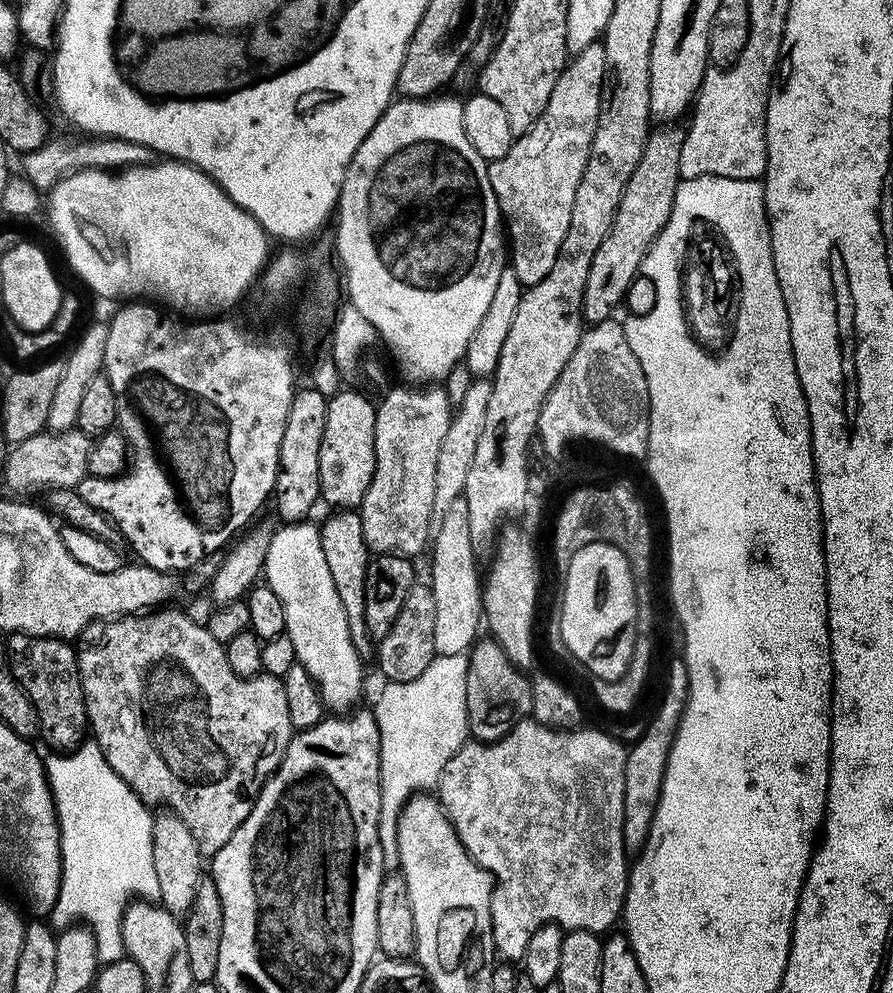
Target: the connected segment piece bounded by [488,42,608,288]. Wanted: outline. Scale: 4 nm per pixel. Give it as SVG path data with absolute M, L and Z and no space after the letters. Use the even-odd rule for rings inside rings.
M603 43L591 44L575 53L554 82L554 90L550 90L550 102L546 102L546 110L542 110L538 122L530 126L525 136L513 139L505 156L488 165L490 186L496 195L502 224L506 229L506 240L510 245L510 266L524 288L532 288L542 282L546 274L550 274L550 266L554 266L558 258L562 238L566 238L566 230L570 230L570 210L574 210L574 194L578 191L578 182L582 182L582 174L590 158L590 146L594 142L594 132L598 130L600 96L606 87L607 74L608 63Z

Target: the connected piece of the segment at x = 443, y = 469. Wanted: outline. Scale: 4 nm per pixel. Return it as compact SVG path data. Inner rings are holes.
M473 379L466 398L454 408L450 430L446 430L446 438L442 438L442 450L438 450L438 471L434 477L433 517L444 516L454 500L464 495L466 474L474 462L474 450L478 446L478 441L482 439L482 429L486 427L486 406L490 402L491 389L491 379Z

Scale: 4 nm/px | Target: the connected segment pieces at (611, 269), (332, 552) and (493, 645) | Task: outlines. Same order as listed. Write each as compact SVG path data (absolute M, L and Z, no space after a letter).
M660 126L657 132L656 129L649 131L642 158L634 174L630 174L630 182L626 182L622 202L618 202L610 234L602 238L602 246L598 246L598 254L594 254L590 275L586 278L582 298L585 325L613 319L615 312L612 311L625 303L628 287L633 279L641 275L640 263L670 218L674 194L681 181L678 158L682 154L682 142L686 135L683 127L676 127L680 126Z
M336 510L319 525L322 538L322 550L326 553L326 562L330 566L330 574L334 577L334 590L338 590L338 598L342 598L342 610L346 610L346 622L350 626L350 638L360 652L360 659L368 662L374 656L374 641L366 630L366 570L370 559L370 549L362 534L362 522L359 511Z
M491 638L477 639L472 644L470 651L467 653L468 658L468 673L466 674L466 718L468 719L468 735L473 740L481 740L483 744L493 744L495 740L500 740L512 729L519 720L531 717L532 714L532 681L521 669L517 668L516 664L506 658L506 650L502 650L502 646L497 640Z

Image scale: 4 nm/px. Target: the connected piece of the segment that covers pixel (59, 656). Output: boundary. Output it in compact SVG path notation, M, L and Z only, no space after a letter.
M13 632L7 637L8 665L12 667L12 673L22 690L30 698L34 710L38 714L40 723L39 735L44 736L46 743L60 754L67 754L85 743L86 733L89 731L88 711L84 705L84 691L80 681L80 667L76 661L78 652L71 648L67 639L59 636L31 636L25 632Z

